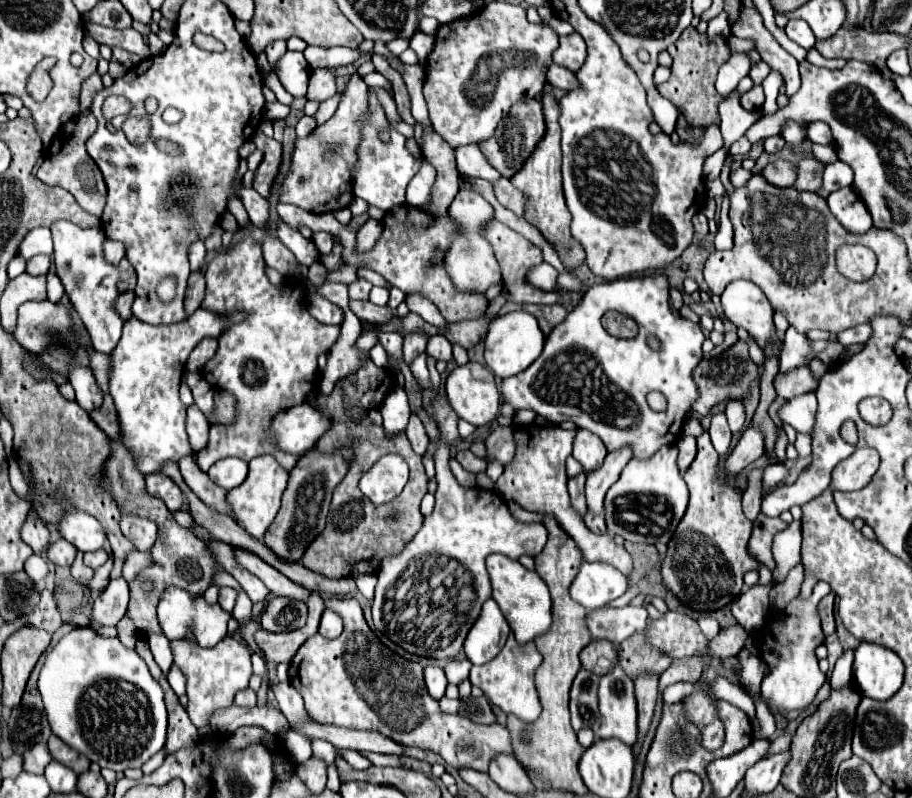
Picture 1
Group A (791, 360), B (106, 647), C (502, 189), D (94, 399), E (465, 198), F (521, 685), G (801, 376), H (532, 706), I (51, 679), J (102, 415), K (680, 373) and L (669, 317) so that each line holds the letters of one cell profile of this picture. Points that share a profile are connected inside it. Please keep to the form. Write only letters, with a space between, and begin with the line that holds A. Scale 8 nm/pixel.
A
B I
C
D
E
F H
G
J
K L

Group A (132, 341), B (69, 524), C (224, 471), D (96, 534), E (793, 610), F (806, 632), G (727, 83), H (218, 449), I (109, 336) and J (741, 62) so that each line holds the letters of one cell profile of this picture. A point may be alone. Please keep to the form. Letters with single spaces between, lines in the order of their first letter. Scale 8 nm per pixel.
A
B D
C
E F
G J
H
I

